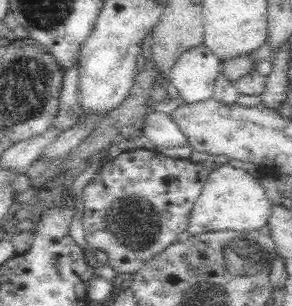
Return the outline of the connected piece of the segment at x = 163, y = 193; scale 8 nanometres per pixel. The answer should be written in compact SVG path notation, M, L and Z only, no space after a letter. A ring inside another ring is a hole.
M158 151L121 152L105 163L83 189L82 226L87 244L92 250L104 251L108 255L106 263L118 274L136 273L149 259L176 243L178 235L187 228L191 209L202 191L205 179L210 175L210 169L209 165L202 165L202 162L173 159ZM124 199L132 201L132 203L126 203L126 217L124 217L124 211L120 211L120 205Z

